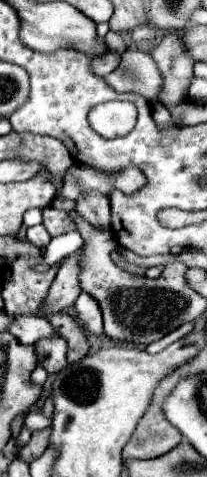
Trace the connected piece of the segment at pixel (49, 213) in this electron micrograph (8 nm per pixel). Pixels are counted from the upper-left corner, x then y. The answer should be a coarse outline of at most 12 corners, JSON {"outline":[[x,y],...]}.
{"outline":[[46,207],[42,225],[52,237],[76,229],[66,211]]}

